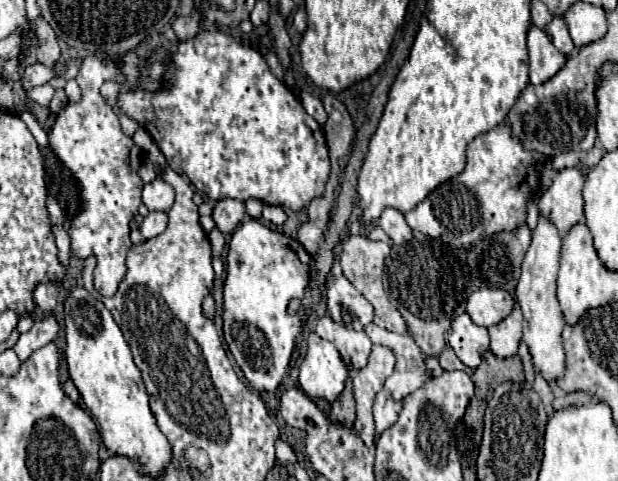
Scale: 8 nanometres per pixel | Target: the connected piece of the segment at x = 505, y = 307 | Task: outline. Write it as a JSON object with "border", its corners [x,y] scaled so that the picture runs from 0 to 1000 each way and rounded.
{"border":[[[783,597],[757,617],[754,651],[761,655],[764,672],[777,680],[793,680],[809,672],[828,647],[828,634],[832,622],[822,605]]]}

